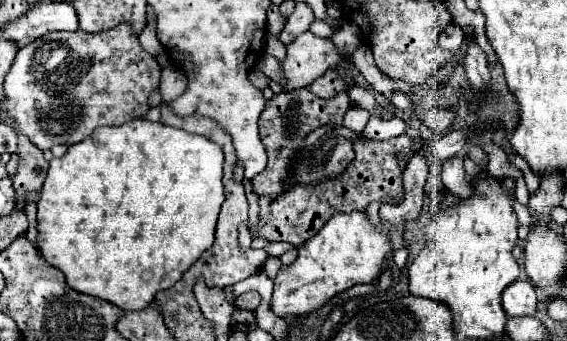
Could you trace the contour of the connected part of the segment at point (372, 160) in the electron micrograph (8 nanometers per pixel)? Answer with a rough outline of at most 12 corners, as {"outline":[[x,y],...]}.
{"outline":[[351,139],[345,173],[295,185],[259,235],[301,247],[335,213],[403,201],[413,141]]}

